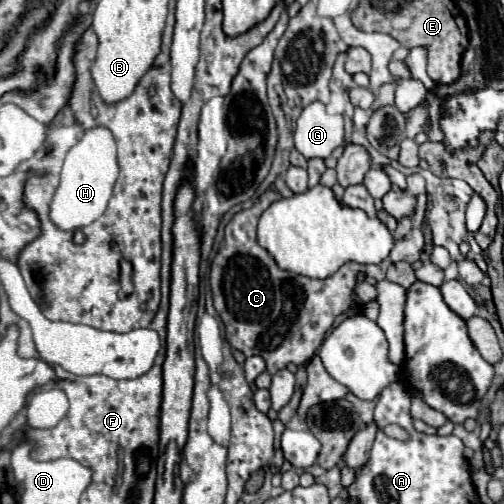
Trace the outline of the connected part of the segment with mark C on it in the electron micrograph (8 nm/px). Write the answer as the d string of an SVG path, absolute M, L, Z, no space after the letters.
M266 191L250 209L232 217L226 225L224 247L210 267L214 309L224 321L228 343L246 357L262 357L270 375L288 363L304 365L316 355L334 319L350 307L356 277L364 269L360 263L350 261L328 279L310 279L280 269L270 253L256 243L258 217L278 197L276 191Z

